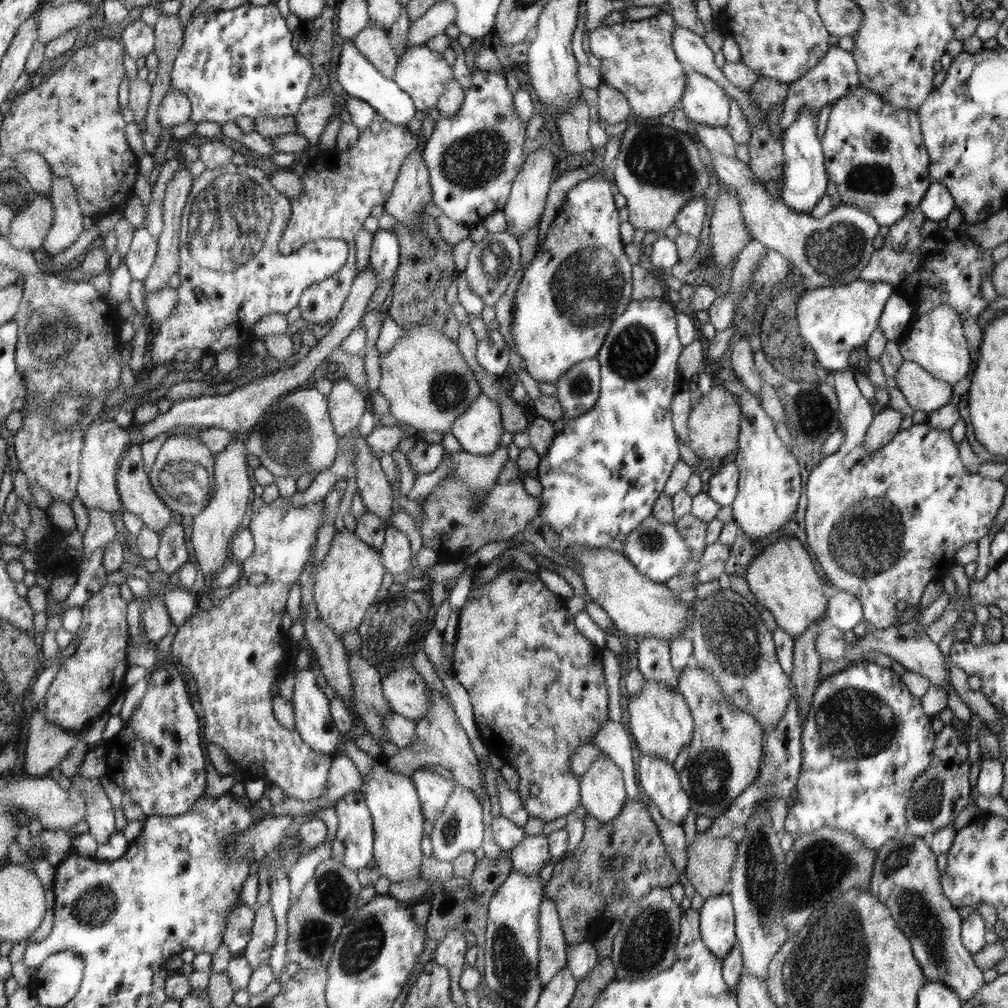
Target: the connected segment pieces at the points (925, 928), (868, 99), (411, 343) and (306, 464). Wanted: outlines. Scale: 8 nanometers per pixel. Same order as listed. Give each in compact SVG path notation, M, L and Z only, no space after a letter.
M907 834L902 839L892 840L884 847L876 849L877 858L871 882L867 883L868 890L877 896L880 901L891 909L891 915L898 928L904 932L904 935L910 940L914 957L920 969L928 981L942 983L952 989L958 995L962 1004L964 1001L970 1001L982 987L984 987L983 972L976 967L973 954L964 947L961 938L962 916L957 908L952 906L947 896L944 896L941 887L941 876L936 866L936 854L928 848L924 839L916 835Z
M863 85L833 104L822 143L827 172L838 189L841 202L870 213L880 226L891 227L912 214L931 186L930 153L923 144L922 122L918 112L894 108L879 93Z
M420 323L405 331L406 335L396 341L383 359L380 358L379 392L390 401L391 414L401 423L413 426L415 434L448 433L455 420L479 398L480 385L468 368L467 359L458 352L459 346L432 324Z
M304 390L288 392L284 402L277 400L272 406L265 408L265 413L258 419L251 431L244 436L244 441L250 455L260 459L260 465L268 469L275 478L292 477L299 479L305 474L316 475L332 468L338 458L340 436L331 423L327 396L319 390Z

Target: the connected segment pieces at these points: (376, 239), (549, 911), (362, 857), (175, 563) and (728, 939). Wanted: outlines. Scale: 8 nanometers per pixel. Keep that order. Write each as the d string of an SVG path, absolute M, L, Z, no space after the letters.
M378 229L373 236L369 267L380 283L395 278L400 265L400 245L396 231Z
M545 898L539 908L539 964L536 967L540 984L546 987L567 965L567 942L562 918L554 900Z
M358 791L345 794L335 805L339 820L336 836L332 841L331 858L350 870L368 868L372 862L372 844L375 844L375 830L372 830L372 816L365 796Z
M176 521L176 523L170 523L166 529L162 529L159 533L160 545L156 559L159 564L159 572L168 577L175 578L179 568L192 557L186 548L184 530L186 525L187 522Z
M728 890L707 898L699 913L704 945L720 960L726 959L738 944L735 936L734 901Z

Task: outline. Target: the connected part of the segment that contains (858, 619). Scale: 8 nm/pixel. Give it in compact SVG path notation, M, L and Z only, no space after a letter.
M843 591L832 592L832 599L828 603L828 611L825 614L829 624L838 627L846 632L862 623L863 609L862 604L856 597Z

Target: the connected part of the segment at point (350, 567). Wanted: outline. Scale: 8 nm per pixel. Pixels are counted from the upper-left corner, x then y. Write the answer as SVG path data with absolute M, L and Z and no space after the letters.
M346 528L332 538L330 549L317 567L314 583L314 603L320 618L341 640L347 632L357 632L362 618L370 611L382 588L382 561L380 553L368 547L354 532Z

